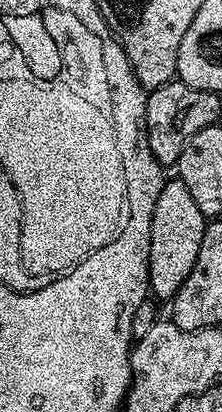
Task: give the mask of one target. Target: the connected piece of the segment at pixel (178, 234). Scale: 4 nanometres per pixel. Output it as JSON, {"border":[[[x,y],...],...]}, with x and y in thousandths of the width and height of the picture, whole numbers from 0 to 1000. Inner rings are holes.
{"border":[[[802,430],[748,437],[685,517],[671,612],[671,701],[712,728],[775,728],[824,680],[856,667],[883,621],[896,619],[928,544],[928,522],[896,510],[896,498],[878,493],[842,449]]]}

